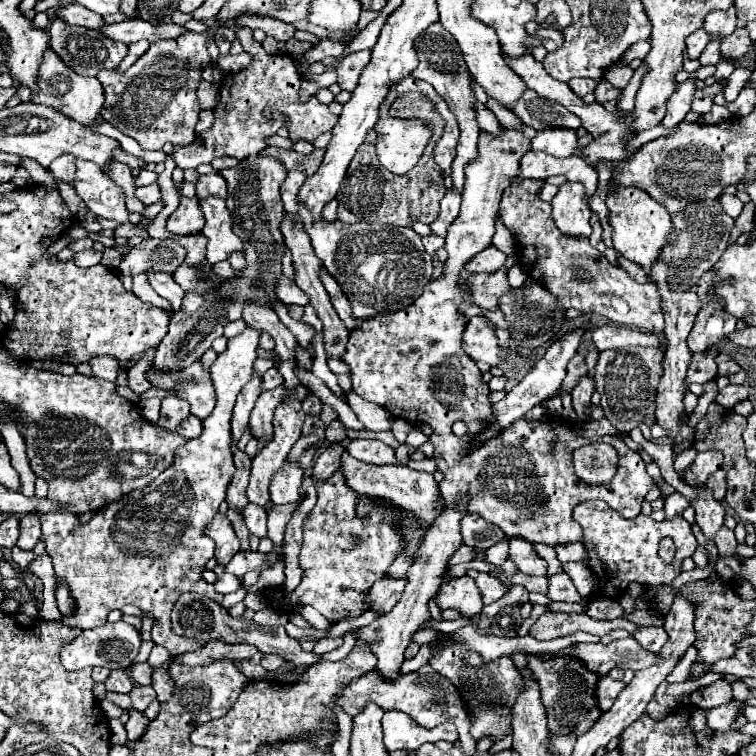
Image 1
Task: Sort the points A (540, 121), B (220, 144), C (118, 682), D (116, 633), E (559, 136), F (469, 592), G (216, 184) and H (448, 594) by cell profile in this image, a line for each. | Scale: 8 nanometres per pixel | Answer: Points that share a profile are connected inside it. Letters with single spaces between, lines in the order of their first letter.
A
B
C
D
E
F H
G

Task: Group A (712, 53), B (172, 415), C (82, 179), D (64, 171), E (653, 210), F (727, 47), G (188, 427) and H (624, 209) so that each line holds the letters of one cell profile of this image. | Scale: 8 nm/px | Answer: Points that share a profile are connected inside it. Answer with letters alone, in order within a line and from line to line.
A
B
C
D
E H
F
G

